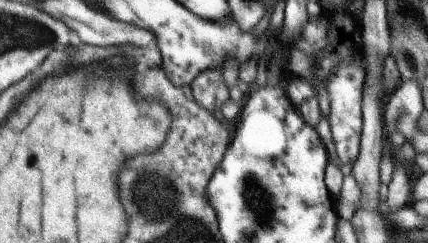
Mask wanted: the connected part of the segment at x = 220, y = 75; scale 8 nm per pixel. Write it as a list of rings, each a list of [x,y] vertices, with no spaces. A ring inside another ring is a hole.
[[[220,69],[203,72],[192,86],[195,88],[198,102],[213,113],[223,110],[224,105],[232,98],[224,82],[224,72]]]

